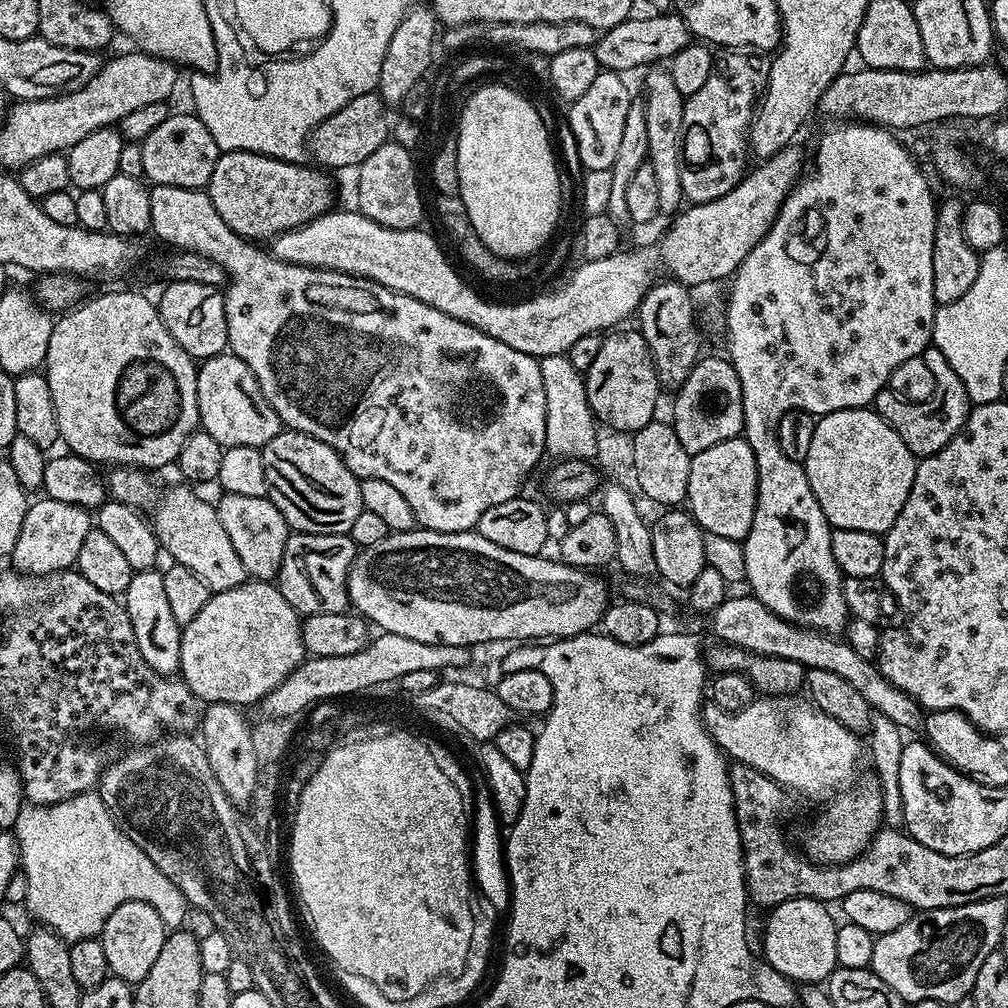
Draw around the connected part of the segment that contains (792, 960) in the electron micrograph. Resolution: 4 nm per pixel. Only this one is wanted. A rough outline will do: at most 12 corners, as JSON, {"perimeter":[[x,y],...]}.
{"perimeter":[[827,903],[767,913],[763,959],[797,985],[838,967]]}

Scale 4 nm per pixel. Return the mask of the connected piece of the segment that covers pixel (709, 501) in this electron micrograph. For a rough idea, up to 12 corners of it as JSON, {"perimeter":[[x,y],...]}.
{"perimeter":[[743,438],[692,456],[687,507],[705,533],[743,541],[758,466]]}

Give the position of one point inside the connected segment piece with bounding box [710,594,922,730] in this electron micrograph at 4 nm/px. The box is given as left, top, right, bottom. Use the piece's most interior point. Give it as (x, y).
(744, 621)

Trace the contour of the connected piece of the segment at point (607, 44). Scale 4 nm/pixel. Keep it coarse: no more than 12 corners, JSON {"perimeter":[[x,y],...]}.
{"perimeter":[[679,14],[623,20],[597,39],[601,69],[628,74],[688,45]]}

